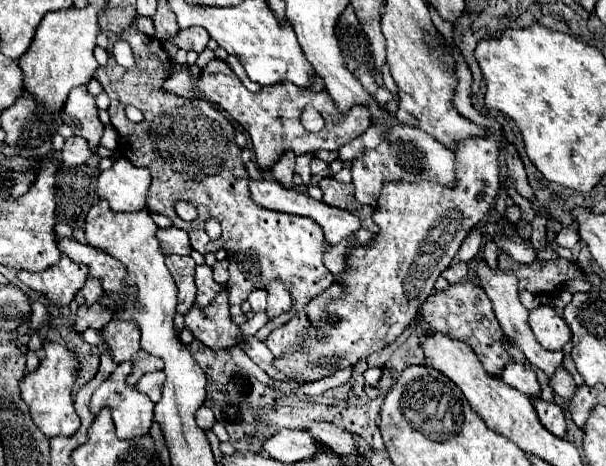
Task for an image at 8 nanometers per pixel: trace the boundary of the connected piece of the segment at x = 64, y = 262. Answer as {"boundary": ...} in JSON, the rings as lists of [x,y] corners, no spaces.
{"boundary":[[[61,255],[61,261],[57,265],[39,273],[17,271],[17,277],[23,285],[47,295],[57,305],[69,305],[75,293],[83,287],[87,275],[87,267],[67,259],[67,255]]]}

